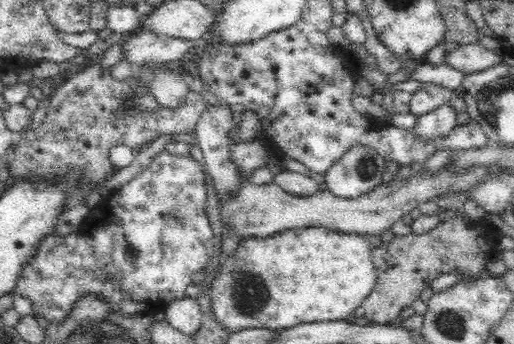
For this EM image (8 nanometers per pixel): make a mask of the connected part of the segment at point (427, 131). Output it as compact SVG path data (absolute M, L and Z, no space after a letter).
M449 102L435 108L432 112L420 115L411 131L425 140L444 138L456 126L456 111L450 107Z

